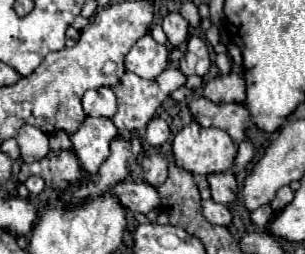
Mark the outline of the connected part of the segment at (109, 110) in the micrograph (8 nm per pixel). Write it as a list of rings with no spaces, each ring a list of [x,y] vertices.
[[[110,87],[90,89],[82,97],[82,107],[90,117],[112,117],[116,113],[116,95]]]

